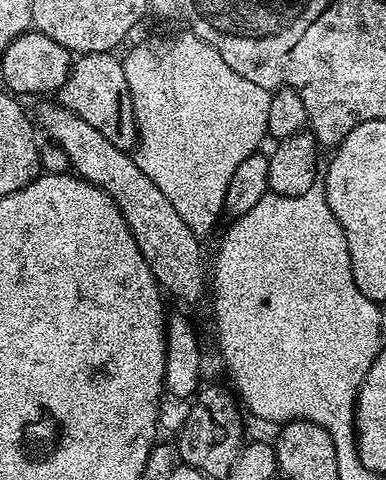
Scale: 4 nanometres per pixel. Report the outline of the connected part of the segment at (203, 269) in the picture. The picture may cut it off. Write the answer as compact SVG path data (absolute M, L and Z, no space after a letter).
M61 103L46 104L38 112L37 123L47 132L49 139L58 144L70 159L70 167L82 179L110 195L126 218L140 246L140 254L148 262L152 274L167 293L186 304L194 304L208 292L208 260L202 257L199 233L194 232L180 214L164 198L164 190L136 166L133 155L127 149L108 142L96 126L84 122L76 112L63 108Z

